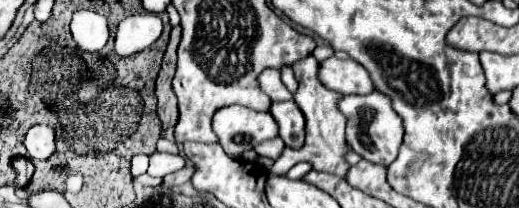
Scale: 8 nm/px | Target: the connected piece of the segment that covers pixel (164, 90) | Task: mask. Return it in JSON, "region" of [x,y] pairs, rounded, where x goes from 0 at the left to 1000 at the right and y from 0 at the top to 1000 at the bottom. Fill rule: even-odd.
{"region":[[[333,130],[329,149],[329,188],[314,274],[314,313],[303,370],[303,476],[306,476],[306,572],[314,591],[314,620],[329,620],[337,611],[337,591],[345,582],[345,524],[341,524],[341,457],[333,447],[329,418],[329,380],[337,370],[337,332],[341,332],[341,216],[349,188],[349,130]]]}

